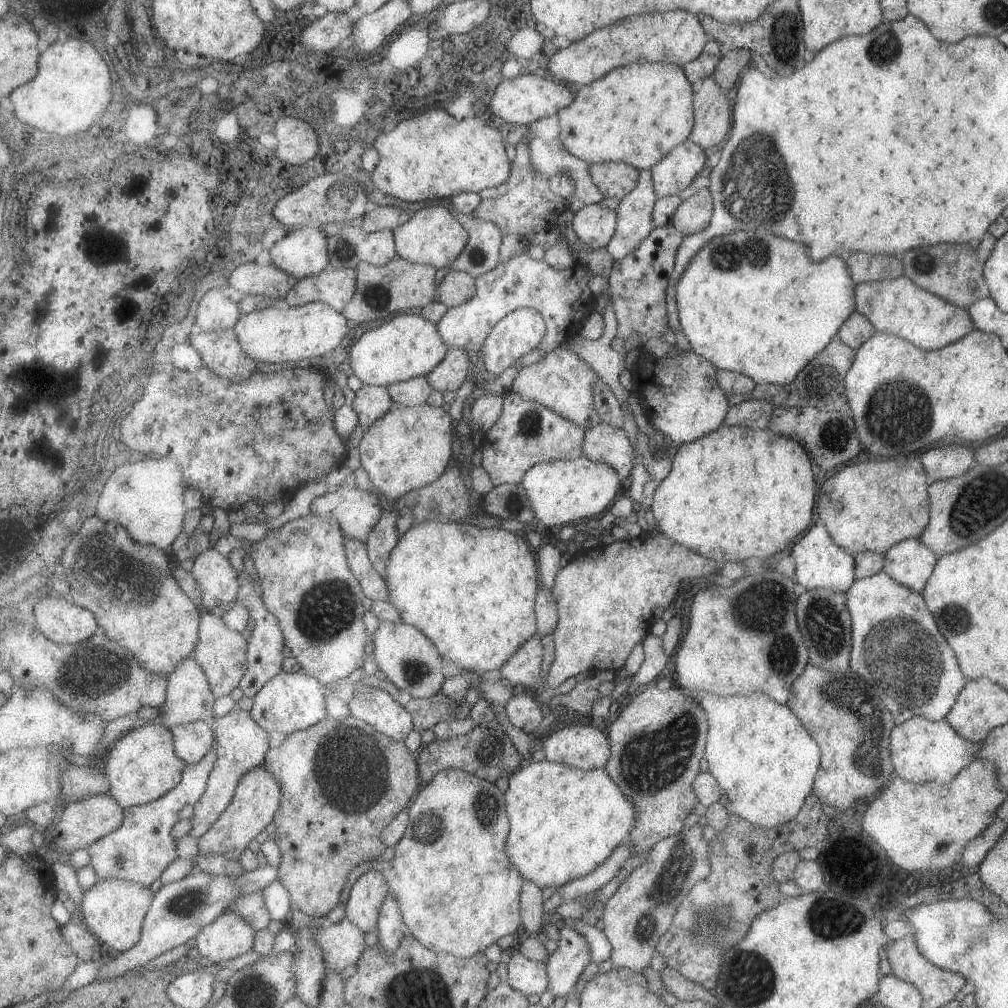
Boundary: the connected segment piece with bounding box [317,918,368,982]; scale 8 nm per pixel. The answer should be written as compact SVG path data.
M350 918L328 923L317 932L317 941L328 962L326 982L333 973L343 973L348 966L357 965L368 948L366 933Z

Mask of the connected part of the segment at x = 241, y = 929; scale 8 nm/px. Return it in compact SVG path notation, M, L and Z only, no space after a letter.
M236 911L224 913L196 938L201 955L212 962L234 960L257 945L256 927Z

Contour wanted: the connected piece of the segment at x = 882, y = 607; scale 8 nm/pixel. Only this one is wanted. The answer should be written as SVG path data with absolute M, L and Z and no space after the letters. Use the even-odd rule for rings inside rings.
M882 570L871 577L856 579L845 595L847 596L847 607L851 616L853 632L849 669L862 678L866 676L864 670L868 670L866 680L876 682L874 692L888 706L896 724L902 724L915 716L926 717L931 721L945 719L963 686L966 686L969 680L958 668L958 660L954 656L954 650L948 646L948 642L940 634L934 615L927 607L922 594L898 584Z

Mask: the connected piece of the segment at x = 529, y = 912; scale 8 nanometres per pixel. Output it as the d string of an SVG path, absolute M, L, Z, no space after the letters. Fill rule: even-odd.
M526 881L522 893L522 912L525 928L534 937L545 933L544 890L535 882Z

